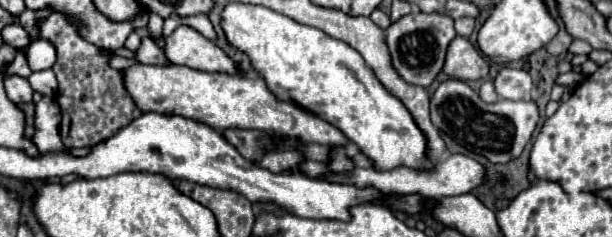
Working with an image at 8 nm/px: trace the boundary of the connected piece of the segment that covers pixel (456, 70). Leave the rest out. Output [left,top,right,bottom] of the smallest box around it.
[442,37,488,81]

